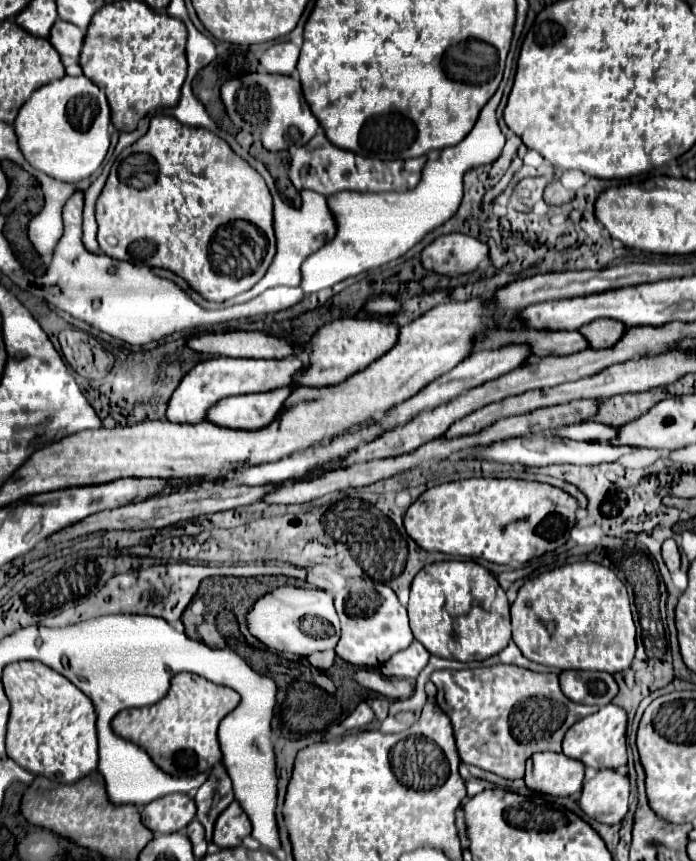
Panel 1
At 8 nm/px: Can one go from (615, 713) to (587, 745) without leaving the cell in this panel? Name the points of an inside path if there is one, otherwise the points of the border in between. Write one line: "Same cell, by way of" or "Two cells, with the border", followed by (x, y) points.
Same cell, by way of (606, 729)

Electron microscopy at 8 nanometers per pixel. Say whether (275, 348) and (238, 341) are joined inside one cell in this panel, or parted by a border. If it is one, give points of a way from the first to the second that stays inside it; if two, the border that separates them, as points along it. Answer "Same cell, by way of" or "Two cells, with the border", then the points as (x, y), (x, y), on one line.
Same cell, by way of (254, 347)

